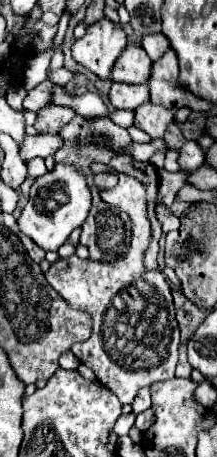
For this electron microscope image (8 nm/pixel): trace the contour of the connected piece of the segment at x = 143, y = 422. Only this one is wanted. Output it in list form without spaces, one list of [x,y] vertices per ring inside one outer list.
[[[151,408],[149,410],[143,410],[141,414],[137,414],[137,420],[135,420],[135,428],[137,430],[145,432],[151,424],[153,424],[153,410]]]

